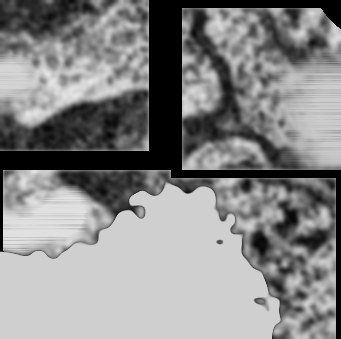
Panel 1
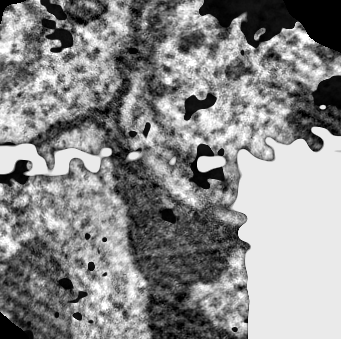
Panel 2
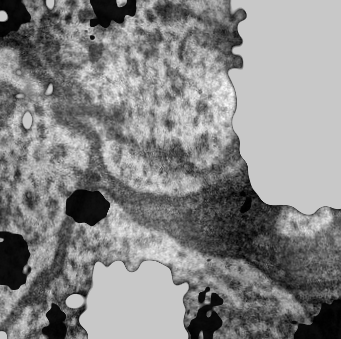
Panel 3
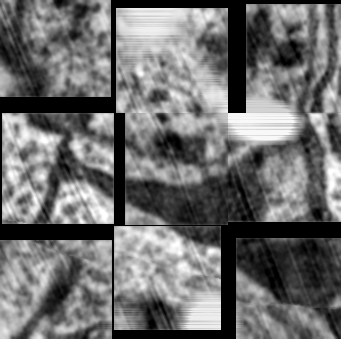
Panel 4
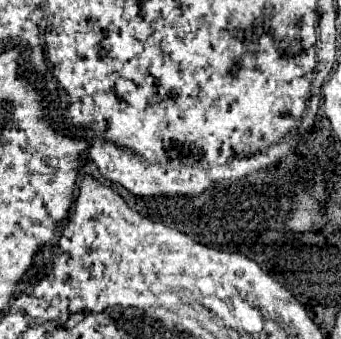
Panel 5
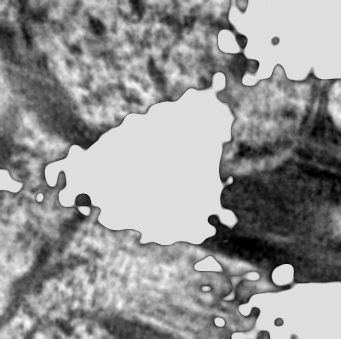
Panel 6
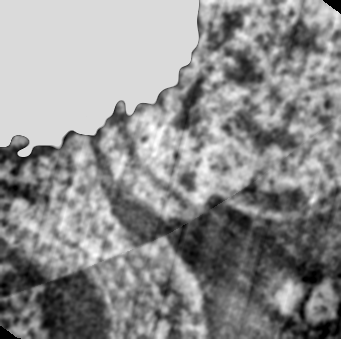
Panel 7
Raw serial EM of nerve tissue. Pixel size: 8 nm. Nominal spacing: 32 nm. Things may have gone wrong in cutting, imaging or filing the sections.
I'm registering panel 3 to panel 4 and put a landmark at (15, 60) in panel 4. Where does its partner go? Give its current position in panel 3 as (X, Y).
(41, 75)

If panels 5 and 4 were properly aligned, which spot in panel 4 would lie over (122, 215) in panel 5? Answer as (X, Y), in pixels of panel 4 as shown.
(102, 201)

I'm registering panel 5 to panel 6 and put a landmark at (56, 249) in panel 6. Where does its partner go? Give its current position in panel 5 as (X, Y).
(47, 248)

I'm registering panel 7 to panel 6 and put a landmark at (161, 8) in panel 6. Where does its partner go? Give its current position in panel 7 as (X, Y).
(244, 49)

